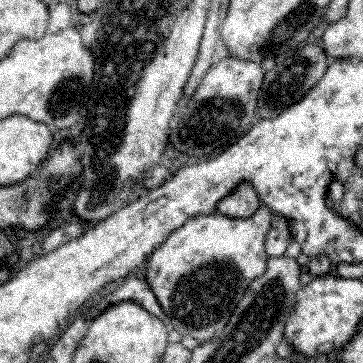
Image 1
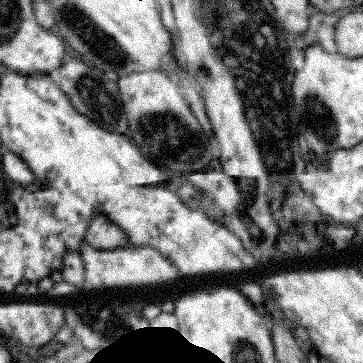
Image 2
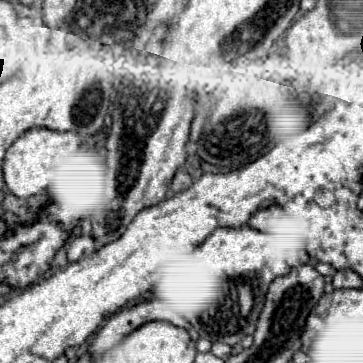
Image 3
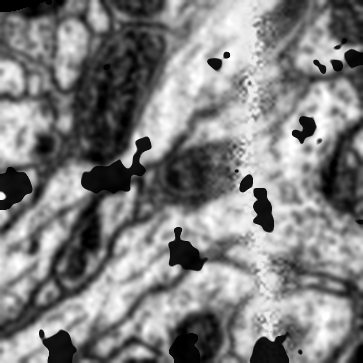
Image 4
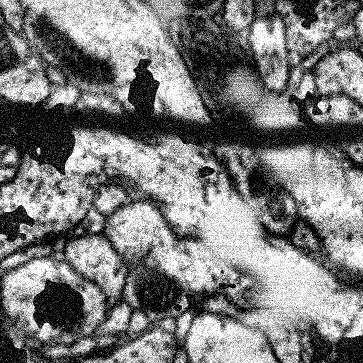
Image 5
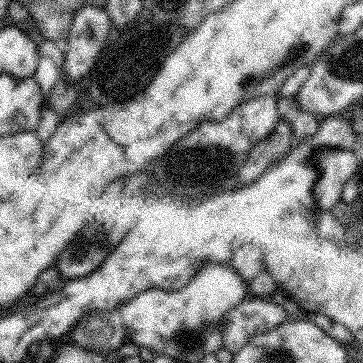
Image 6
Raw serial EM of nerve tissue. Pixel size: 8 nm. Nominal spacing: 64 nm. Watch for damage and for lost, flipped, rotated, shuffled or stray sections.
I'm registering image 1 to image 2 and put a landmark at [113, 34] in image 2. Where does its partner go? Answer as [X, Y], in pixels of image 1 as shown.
[268, 26]

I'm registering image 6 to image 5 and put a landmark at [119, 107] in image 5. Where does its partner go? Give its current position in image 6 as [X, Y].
[231, 110]

